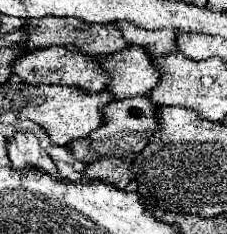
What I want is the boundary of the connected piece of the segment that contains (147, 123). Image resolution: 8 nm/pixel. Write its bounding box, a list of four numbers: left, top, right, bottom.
[67,97,157,165]

